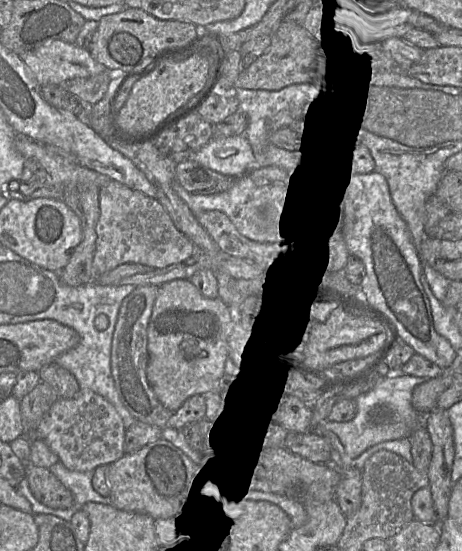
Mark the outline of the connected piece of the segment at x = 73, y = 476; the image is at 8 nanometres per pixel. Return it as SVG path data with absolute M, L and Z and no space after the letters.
M60 461L51 466L48 470L72 492L75 505L79 508L89 502L104 505L111 504L111 500L108 497L101 496L93 488L92 477L94 475L94 471L72 471L67 469Z

